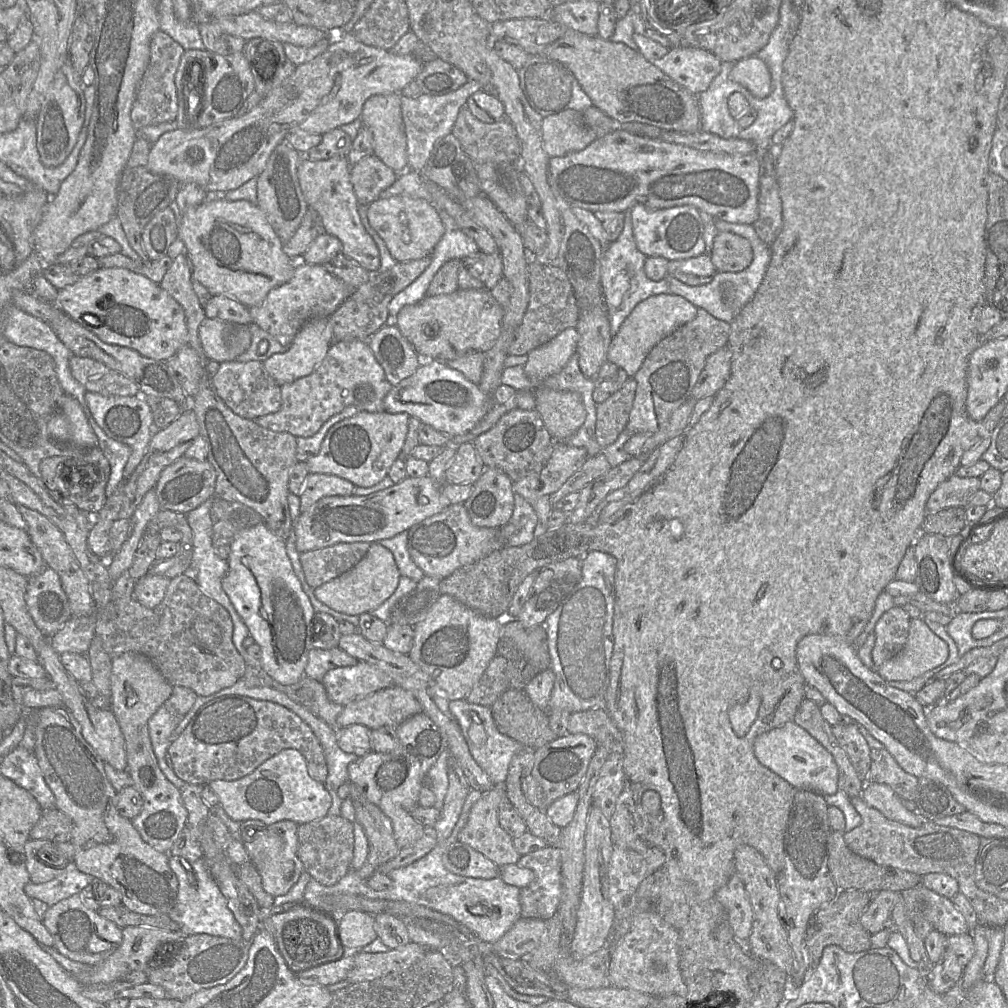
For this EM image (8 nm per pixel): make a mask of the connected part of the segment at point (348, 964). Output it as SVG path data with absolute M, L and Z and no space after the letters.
M347 951L339 960L324 963L316 967L297 973L299 981L305 985L329 986L342 980L346 980L347 975L354 966L354 953Z

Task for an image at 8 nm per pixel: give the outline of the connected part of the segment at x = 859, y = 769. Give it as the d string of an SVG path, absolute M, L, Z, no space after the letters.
M855 722L832 726L832 733L848 755L859 778L868 781L871 767L871 748Z

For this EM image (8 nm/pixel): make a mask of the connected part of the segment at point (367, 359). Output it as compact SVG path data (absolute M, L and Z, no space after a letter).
M354 340L354 341L340 341L340 342L334 342L332 346L329 349L329 352L325 359L322 361L322 363L315 369L315 371L301 379L298 379L291 383L286 383L281 386L281 393L282 393L282 406L279 411L268 414L265 416L258 417L255 419L255 421L262 426L263 428L270 429L275 432L287 432L292 434L295 437L311 437L314 434L316 434L321 427L333 416L339 414L342 412L345 408L349 406L356 407L360 412L370 412L375 413L383 410L383 402L387 394L390 392L391 388L393 386L390 384L390 382L387 380L387 377L385 375L385 372L382 368L382 366L378 363L376 360L368 341L362 341L362 340Z

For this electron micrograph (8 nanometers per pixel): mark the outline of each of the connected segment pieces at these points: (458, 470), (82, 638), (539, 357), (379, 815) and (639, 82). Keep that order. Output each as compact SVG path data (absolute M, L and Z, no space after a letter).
M471 442L456 445L455 457L446 470L445 484L474 484L485 467Z
M96 614L72 617L50 637L50 644L59 654L86 654L95 636Z
M576 328L562 331L546 344L528 353L524 373L530 380L544 381L559 373L571 356L577 352L579 334Z
M351 782L349 797L354 805L356 821L362 825L368 839L367 860L356 871L361 879L367 880L382 865L395 858L400 847L395 840L389 817L367 799L360 787Z
M567 28L542 54L565 65L588 95L592 105L619 124L638 122L665 132L678 133L700 130L701 112L697 95L677 84L624 43Z

